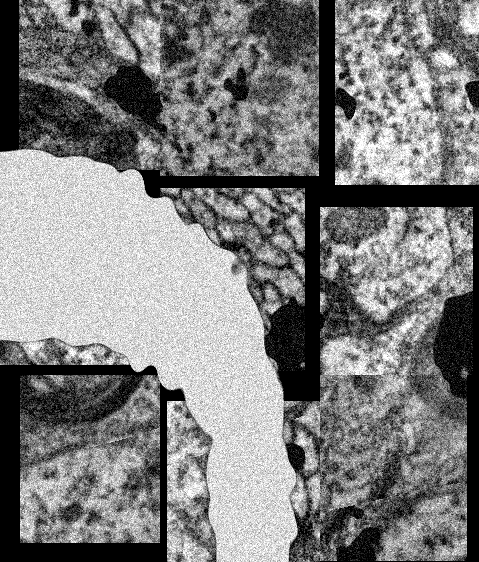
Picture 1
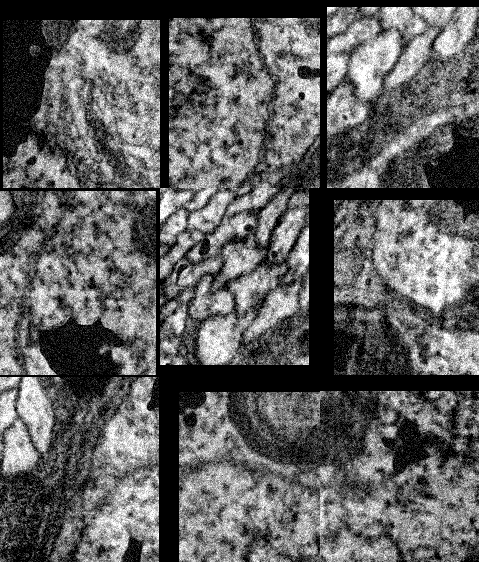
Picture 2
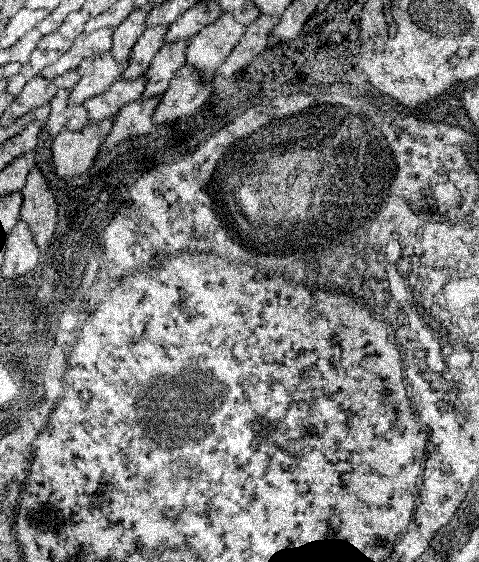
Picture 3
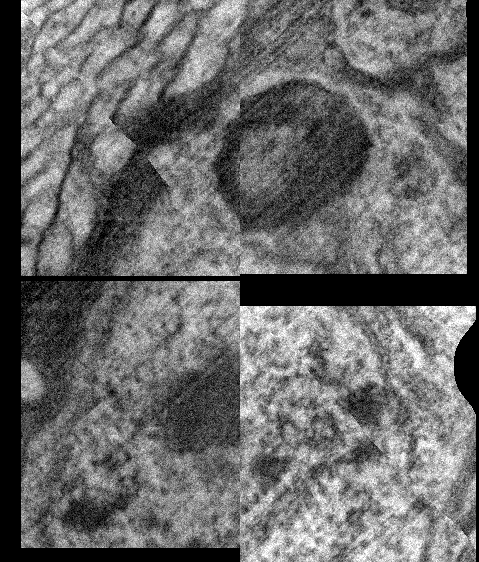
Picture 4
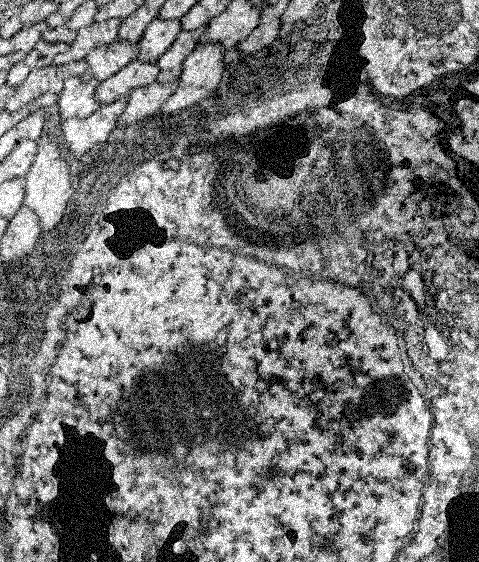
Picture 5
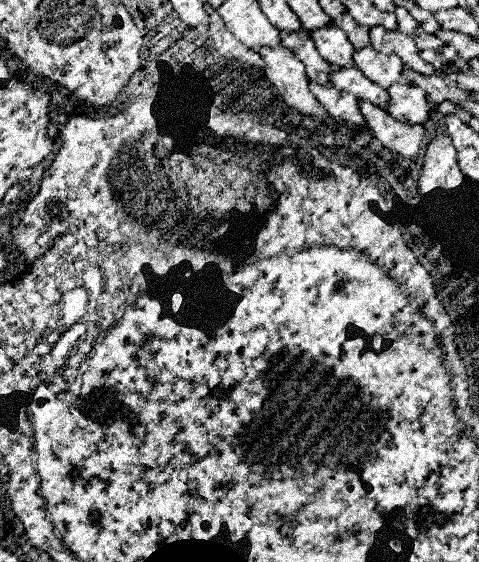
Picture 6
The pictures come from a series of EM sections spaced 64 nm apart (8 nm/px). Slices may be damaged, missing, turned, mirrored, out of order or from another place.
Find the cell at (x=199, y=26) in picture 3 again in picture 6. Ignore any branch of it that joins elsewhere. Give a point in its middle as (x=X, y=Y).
(x=273, y=5)

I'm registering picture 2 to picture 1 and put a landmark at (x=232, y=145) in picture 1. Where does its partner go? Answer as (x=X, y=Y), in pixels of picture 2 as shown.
(x=388, y=542)

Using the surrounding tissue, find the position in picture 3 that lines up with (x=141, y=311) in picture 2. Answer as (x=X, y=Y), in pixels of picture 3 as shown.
(x=146, y=495)

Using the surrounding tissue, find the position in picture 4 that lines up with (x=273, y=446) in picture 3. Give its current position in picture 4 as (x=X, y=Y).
(x=282, y=485)

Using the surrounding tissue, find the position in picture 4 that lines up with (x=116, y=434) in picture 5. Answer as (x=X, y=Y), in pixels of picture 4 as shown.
(x=149, y=434)

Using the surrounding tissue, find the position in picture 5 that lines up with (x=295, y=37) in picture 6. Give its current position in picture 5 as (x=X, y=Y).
(x=198, y=25)

